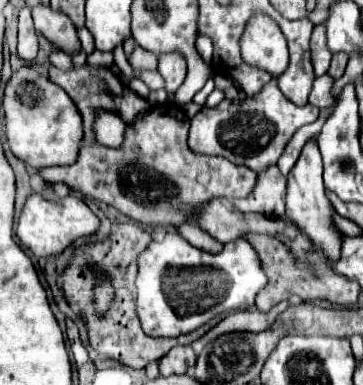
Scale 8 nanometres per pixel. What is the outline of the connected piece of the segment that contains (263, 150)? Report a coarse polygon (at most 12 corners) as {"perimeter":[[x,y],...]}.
{"perimeter":[[275,80],[203,106],[189,148],[253,172],[277,162],[319,108]]}

